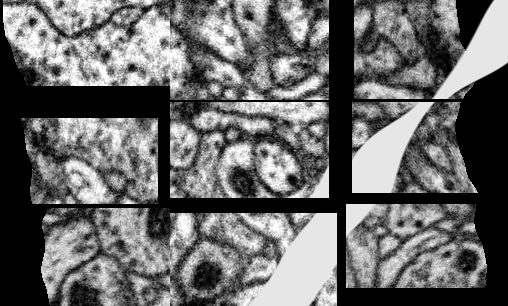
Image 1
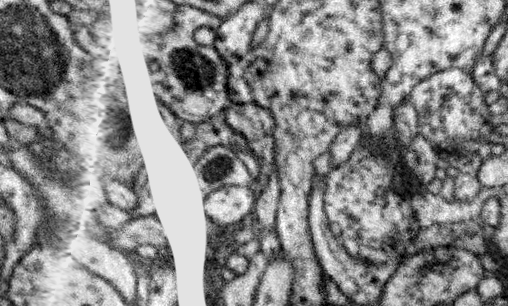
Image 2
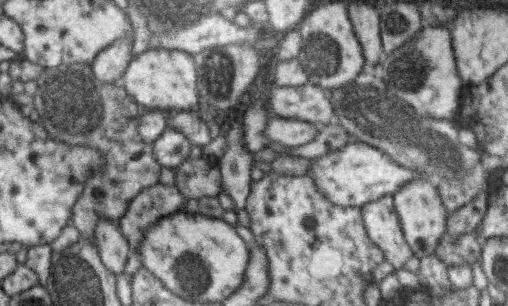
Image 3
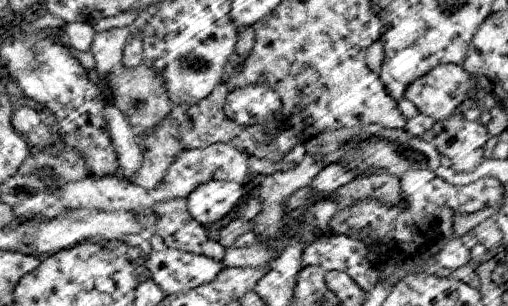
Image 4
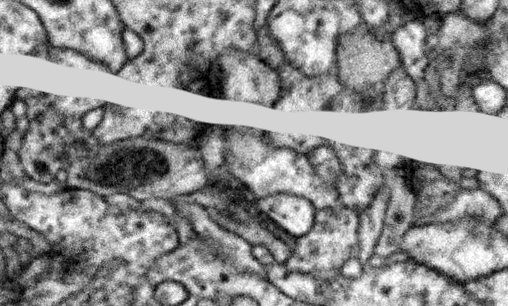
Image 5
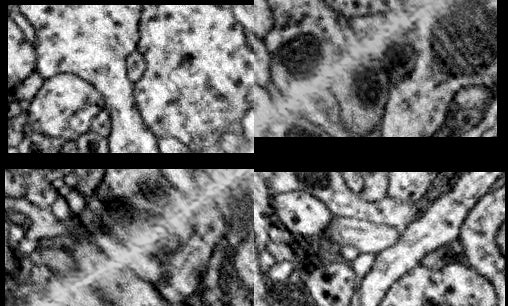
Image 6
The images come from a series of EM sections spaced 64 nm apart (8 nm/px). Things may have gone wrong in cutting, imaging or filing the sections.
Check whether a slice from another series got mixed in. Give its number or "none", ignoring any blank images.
3

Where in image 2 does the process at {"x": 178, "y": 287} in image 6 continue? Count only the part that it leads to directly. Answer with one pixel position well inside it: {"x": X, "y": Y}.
{"x": 362, "y": 283}

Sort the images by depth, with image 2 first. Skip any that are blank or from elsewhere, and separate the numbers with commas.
2, 6, 1, 4, 5

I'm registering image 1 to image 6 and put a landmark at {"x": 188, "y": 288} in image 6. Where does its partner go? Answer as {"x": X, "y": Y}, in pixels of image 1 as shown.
{"x": 371, "y": 48}

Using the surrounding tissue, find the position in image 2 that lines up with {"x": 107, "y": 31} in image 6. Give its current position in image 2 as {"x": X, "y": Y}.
{"x": 417, "y": 27}

